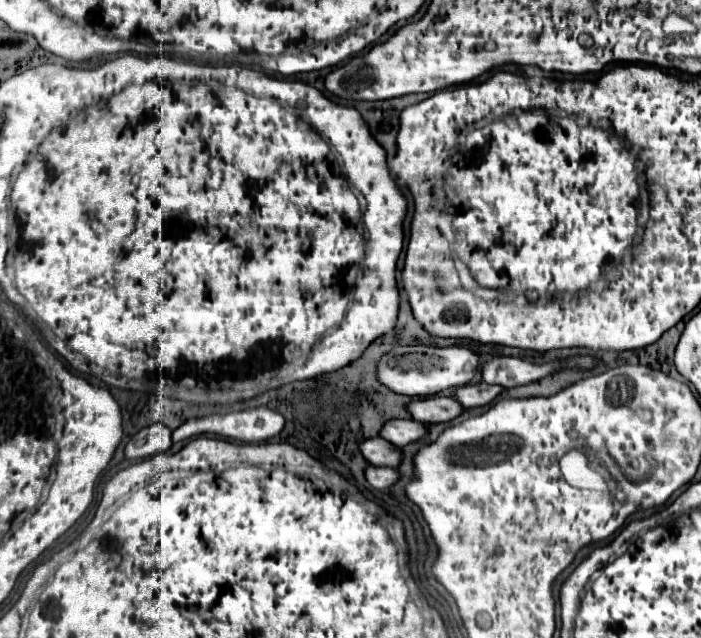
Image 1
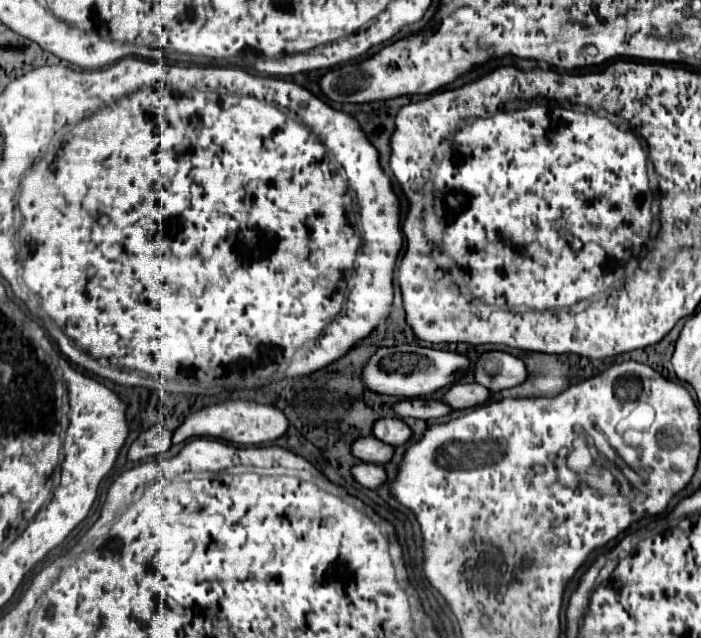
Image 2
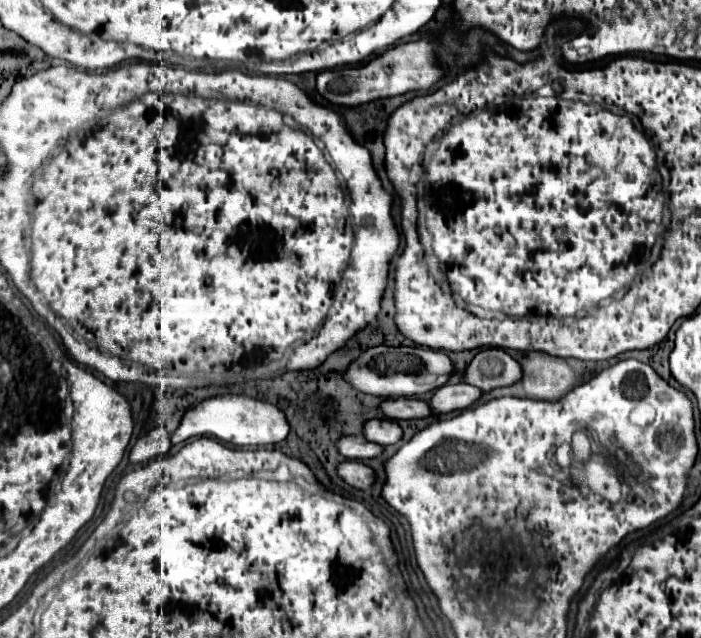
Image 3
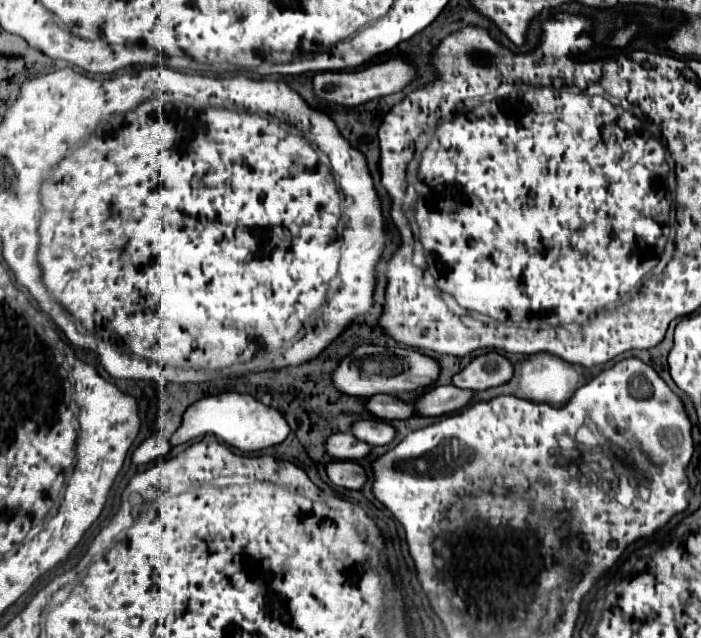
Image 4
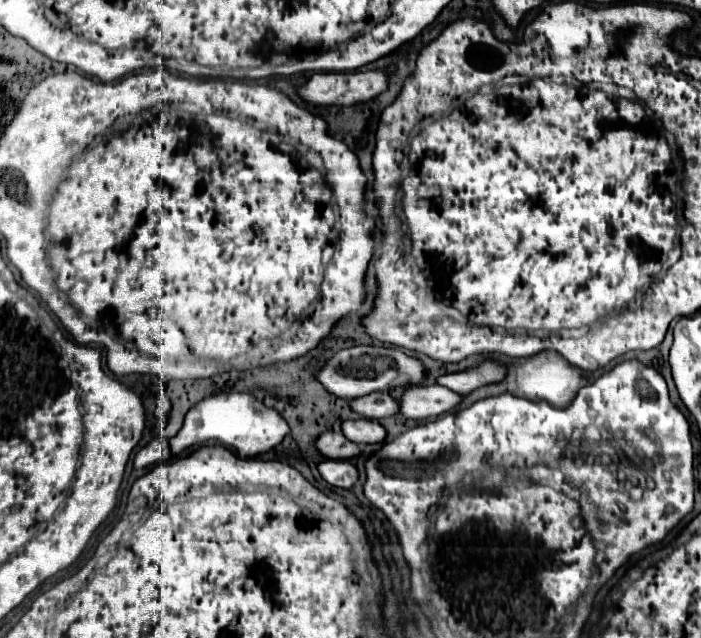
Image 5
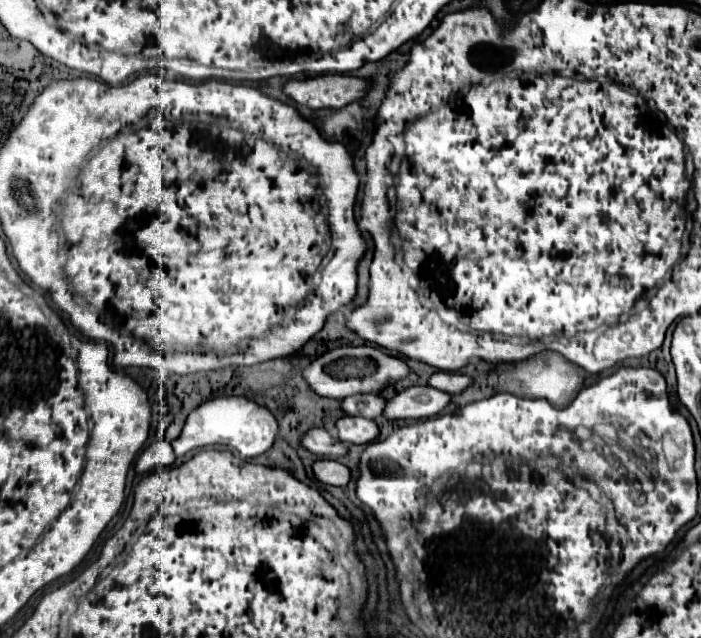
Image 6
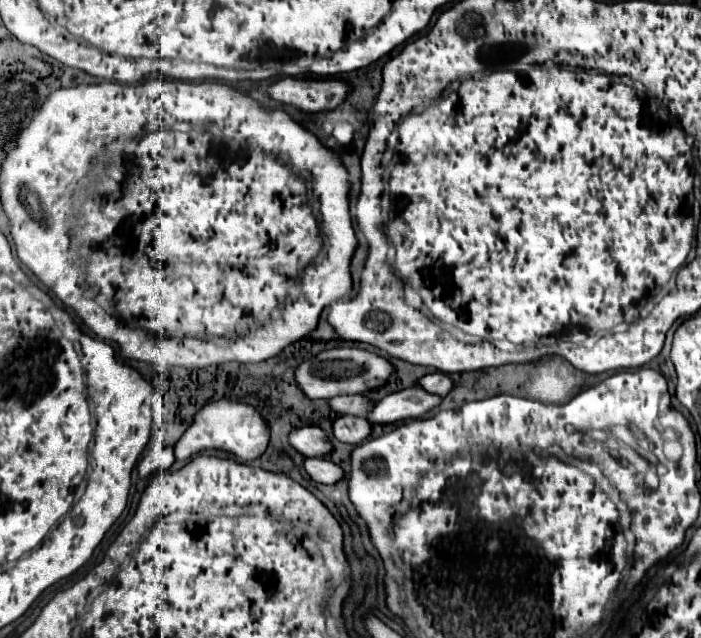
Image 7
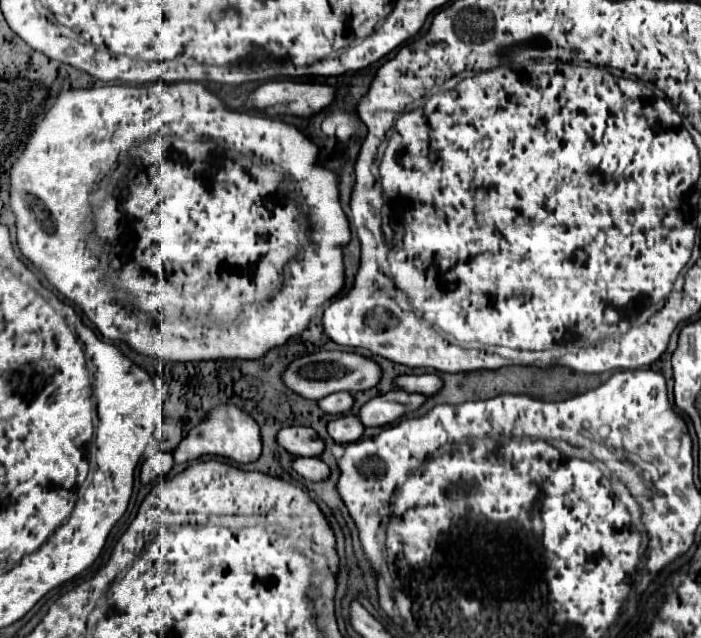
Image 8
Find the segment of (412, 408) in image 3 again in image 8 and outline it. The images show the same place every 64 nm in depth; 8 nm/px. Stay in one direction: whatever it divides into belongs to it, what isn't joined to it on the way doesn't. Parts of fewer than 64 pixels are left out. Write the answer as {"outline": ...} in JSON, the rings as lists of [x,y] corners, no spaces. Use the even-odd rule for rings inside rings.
{"outline":[[[334,392],[334,394],[318,400],[318,408],[332,416],[348,412],[352,408],[352,404],[354,404],[354,398],[350,396],[350,392]]]}

